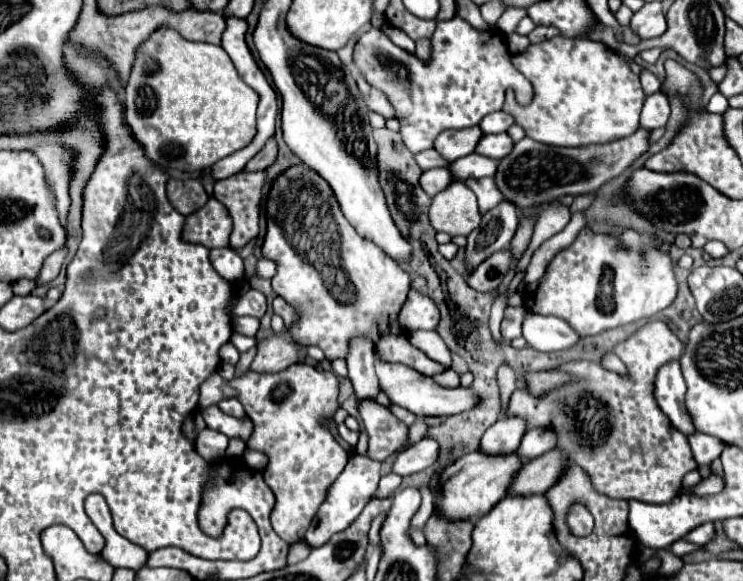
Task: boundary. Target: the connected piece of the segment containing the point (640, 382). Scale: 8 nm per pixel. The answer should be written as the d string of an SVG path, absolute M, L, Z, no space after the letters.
M647 322L645 326L635 330L633 336L629 336L625 342L619 342L615 348L617 352L621 352L621 360L627 366L627 374L617 374L605 370L601 364L585 360L565 362L557 370L569 374L569 382L539 396L531 394L527 386L521 386L511 394L505 414L523 418L527 422L527 428L551 428L557 434L555 448L559 448L567 460L573 460L587 472L597 492L609 498L635 498L649 504L667 504L679 494L683 476L689 470L697 468L697 464L691 456L687 436L671 430L669 418L663 414L655 400L655 376L663 364L681 358L685 344L671 332L665 322Z

